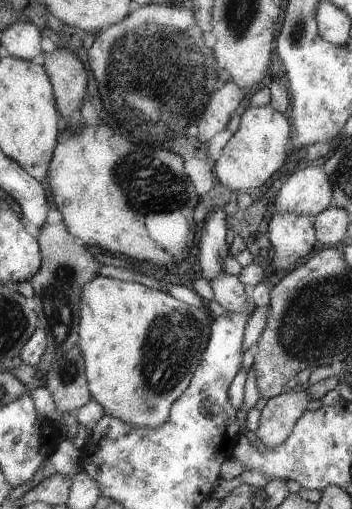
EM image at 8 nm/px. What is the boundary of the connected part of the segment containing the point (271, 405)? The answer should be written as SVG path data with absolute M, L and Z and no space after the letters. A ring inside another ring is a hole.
M299 389L294 393L283 393L278 397L269 399L262 409L259 425L256 429L258 439L266 443L285 441L289 435L292 435L297 421L306 413L310 400L312 399L308 393Z

